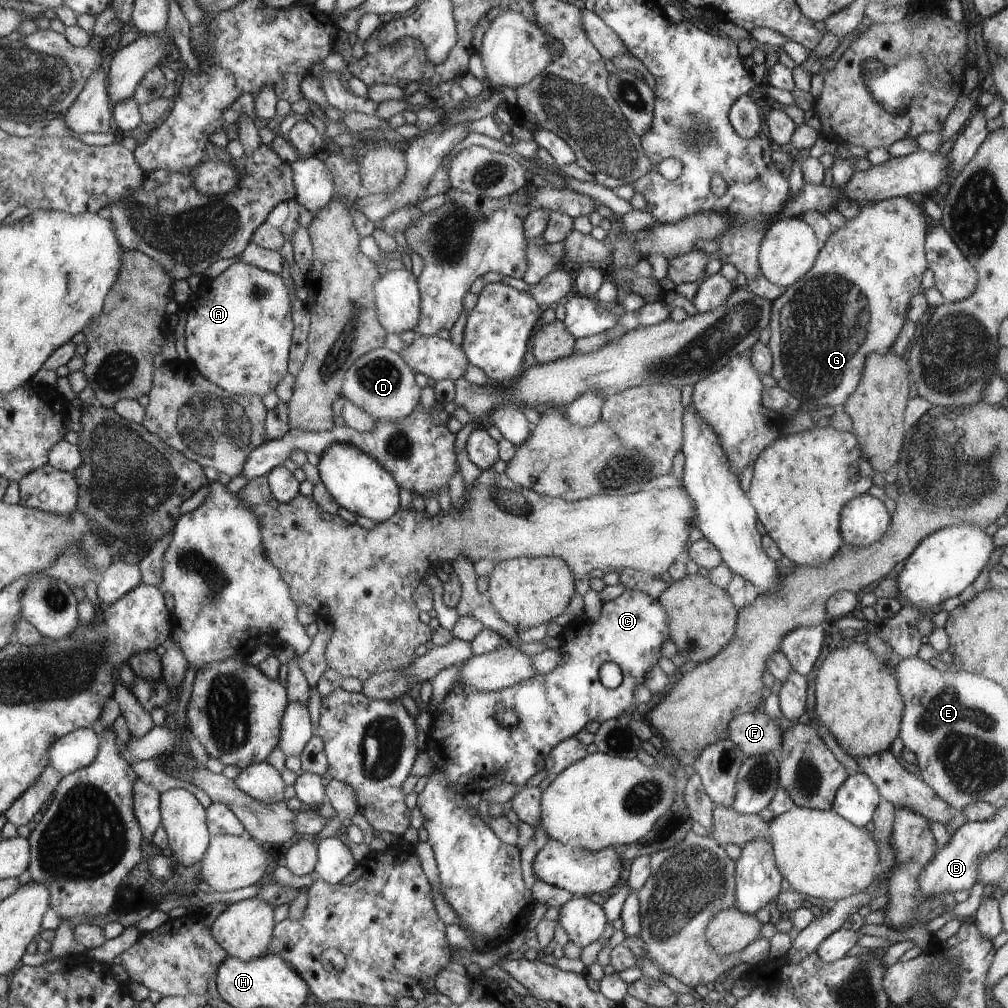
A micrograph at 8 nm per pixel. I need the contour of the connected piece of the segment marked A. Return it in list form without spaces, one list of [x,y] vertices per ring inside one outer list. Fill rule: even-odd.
[[[239,261],[216,278],[203,277],[200,288],[192,293],[184,309],[188,313],[184,332],[188,360],[202,376],[234,395],[261,395],[268,394],[268,390],[276,390],[286,376],[294,330],[290,290],[282,275]]]

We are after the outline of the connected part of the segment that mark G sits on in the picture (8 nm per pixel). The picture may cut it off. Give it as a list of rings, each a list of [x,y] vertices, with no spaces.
[[[896,197],[876,201],[875,203],[863,203],[860,205],[860,213],[855,219],[849,220],[837,232],[832,232],[826,243],[822,245],[817,262],[814,263],[812,270],[797,280],[792,286],[786,288],[776,300],[773,300],[773,308],[770,326],[770,340],[768,348],[773,356],[771,374],[777,382],[777,386],[786,389],[798,397],[803,405],[807,407],[819,408],[841,408],[845,400],[853,394],[861,384],[864,376],[864,368],[867,357],[870,353],[880,353],[883,355],[892,350],[892,345],[898,338],[898,333],[902,330],[907,319],[910,299],[922,291],[921,278],[924,271],[928,269],[927,258],[925,255],[925,238],[930,227],[931,221],[927,213],[908,199],[908,197]]]

